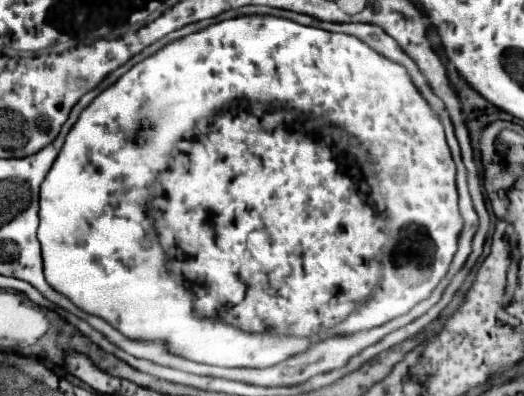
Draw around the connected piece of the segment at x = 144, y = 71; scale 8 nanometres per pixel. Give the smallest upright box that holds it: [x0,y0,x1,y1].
[38,16,464,368]

